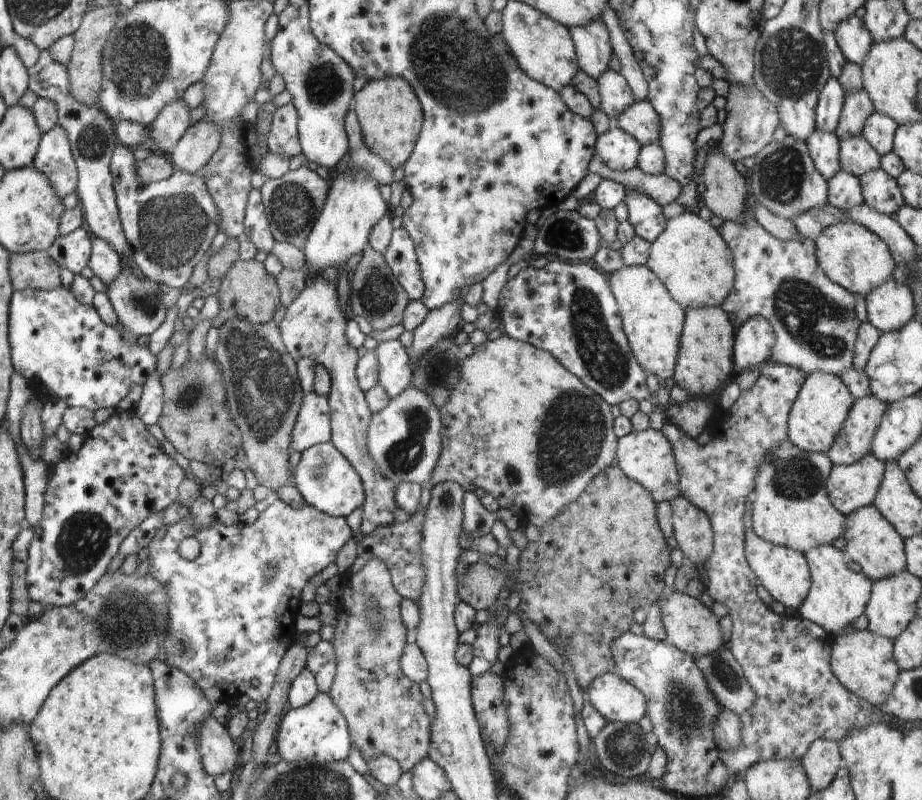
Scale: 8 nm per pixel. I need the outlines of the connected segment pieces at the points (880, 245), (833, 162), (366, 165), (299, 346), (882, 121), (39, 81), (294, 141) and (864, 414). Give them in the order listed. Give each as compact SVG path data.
M852 220L837 222L825 228L814 240L820 268L826 276L844 290L865 296L886 281L892 280L897 267L888 245L865 226Z
M816 129L806 140L816 170L829 181L840 169L840 140L835 133Z
M354 109L345 116L345 129L349 142L352 170L360 169L372 175L382 184L392 183L394 169L378 155L375 155L363 141L361 126Z
M312 272L315 279L307 284L286 307L285 316L279 331L288 354L298 362L303 358L315 360L324 365L332 378L331 389L327 396L331 416L331 441L339 451L357 469L364 483L365 502L361 506L363 517L361 520L361 532L364 535L376 532L378 528L392 525L402 517L398 515L396 486L384 476L376 461L367 451L367 430L373 415L366 402L366 397L354 376L354 368L357 368L358 354L352 348L347 336L344 336L346 316L340 310L338 292L334 281L326 280L320 274Z
M874 111L866 119L862 136L880 156L884 156L893 150L893 138L897 128L898 124L892 118Z
M40 51L34 66L27 69L29 88L40 98L51 100L57 106L58 122L67 130L74 158L76 158L78 177L76 194L83 211L84 224L90 227L98 239L110 243L121 255L122 266L135 270L132 259L133 250L121 227L120 211L117 207L116 188L110 170L111 158L118 145L117 132L109 116L97 107L79 103L72 94L69 74L66 66L52 58L48 51Z
M292 103L275 110L267 136L268 152L285 159L302 154L300 132L297 130L299 120L300 115L297 113L297 107Z
M874 396L854 401L846 420L843 422L843 428L839 430L839 433L835 436L833 445L827 452L833 466L854 464L860 461L862 457L871 453L874 435L888 407L887 402Z

